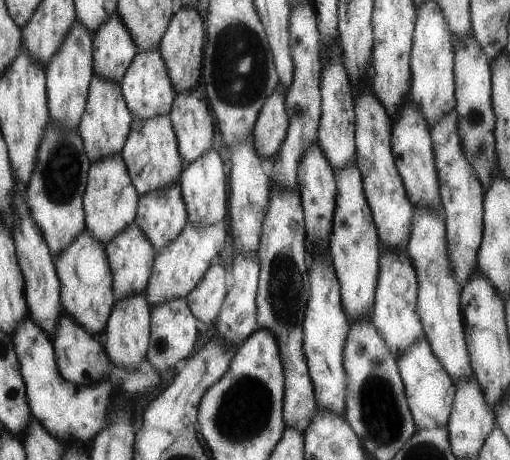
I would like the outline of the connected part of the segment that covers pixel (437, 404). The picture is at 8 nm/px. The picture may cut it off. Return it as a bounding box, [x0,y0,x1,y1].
[395,337,454,429]

